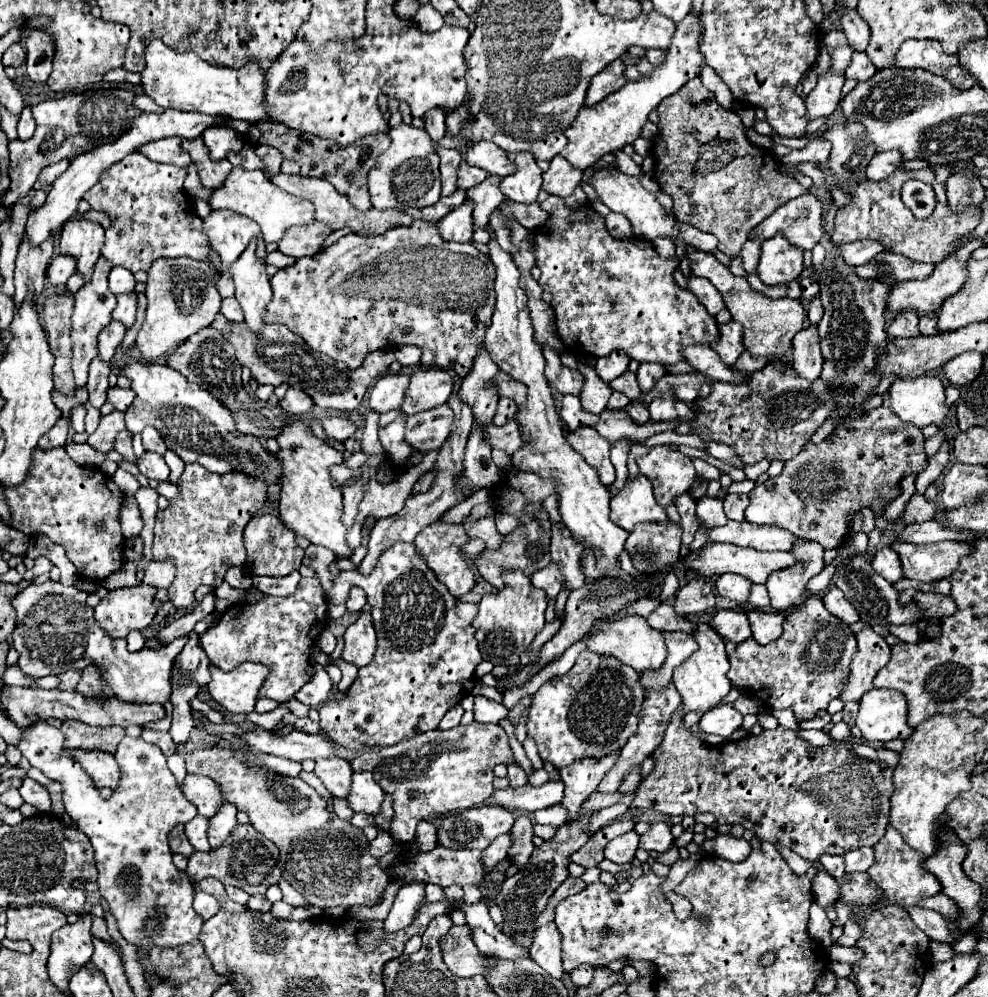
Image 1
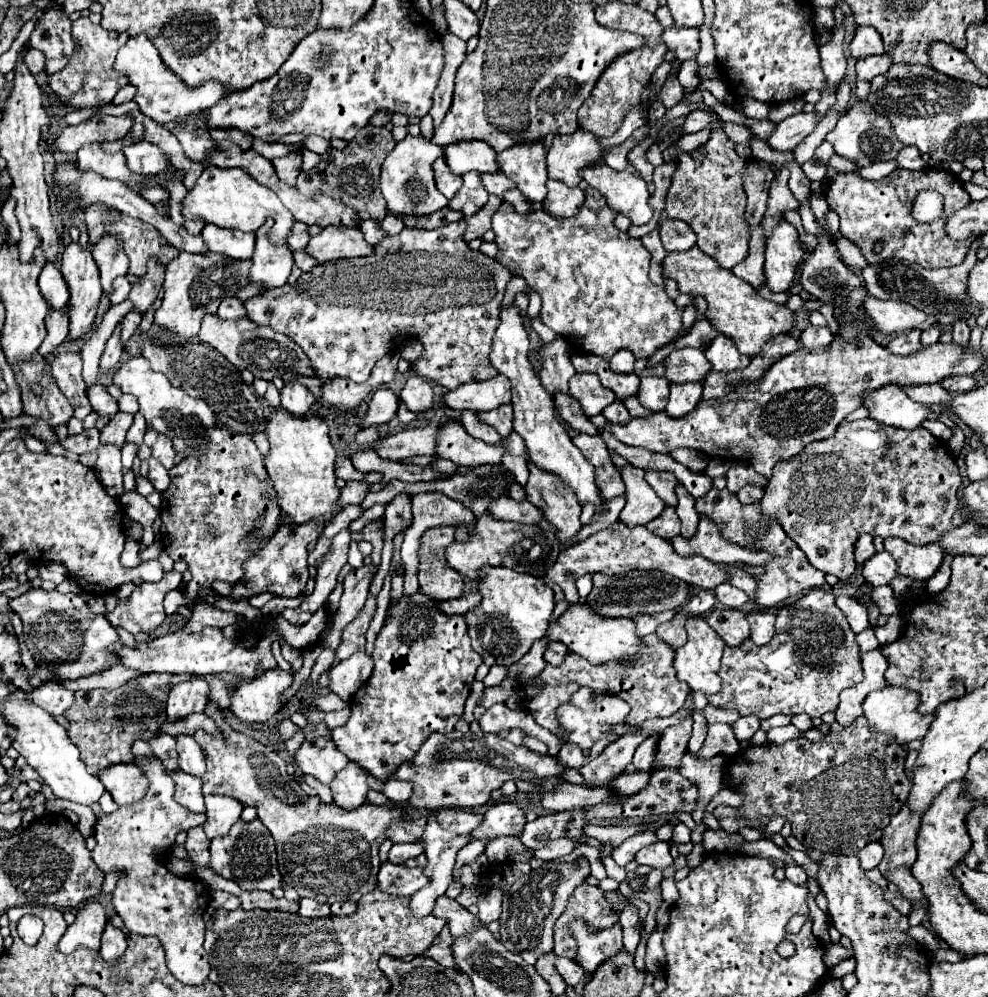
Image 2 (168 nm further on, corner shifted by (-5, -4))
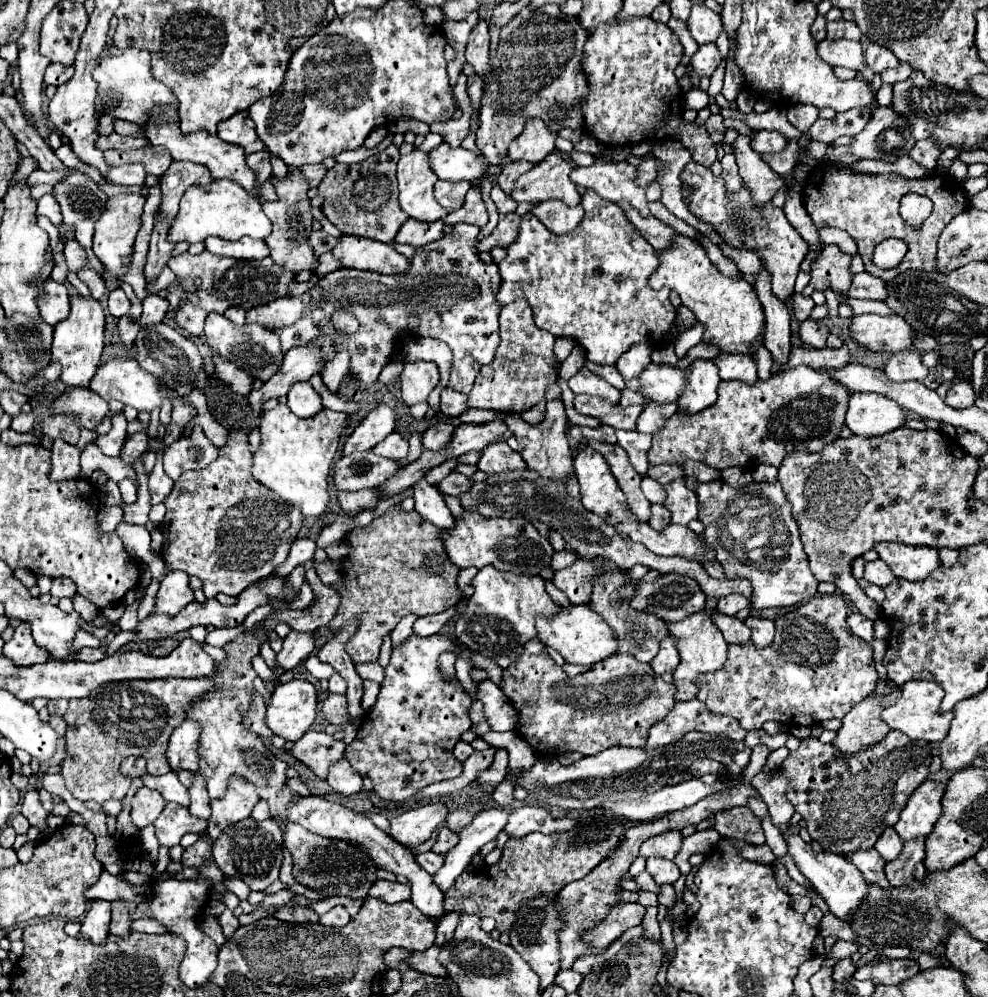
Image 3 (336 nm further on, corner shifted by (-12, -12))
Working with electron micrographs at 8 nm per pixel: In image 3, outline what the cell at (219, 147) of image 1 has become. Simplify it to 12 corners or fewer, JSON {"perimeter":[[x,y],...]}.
{"perimeter":[[248,111],[218,125],[218,137],[244,147],[246,155],[264,149]]}

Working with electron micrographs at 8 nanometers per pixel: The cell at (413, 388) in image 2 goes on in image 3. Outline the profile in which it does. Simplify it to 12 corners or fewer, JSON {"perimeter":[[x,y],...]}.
{"perimeter":[[404,361],[402,399],[416,405],[438,385],[436,363]]}

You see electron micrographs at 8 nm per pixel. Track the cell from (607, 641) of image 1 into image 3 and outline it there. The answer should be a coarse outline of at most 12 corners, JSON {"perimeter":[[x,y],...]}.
{"perimeter":[[588,605],[536,619],[538,639],[566,663],[592,667],[616,637]]}

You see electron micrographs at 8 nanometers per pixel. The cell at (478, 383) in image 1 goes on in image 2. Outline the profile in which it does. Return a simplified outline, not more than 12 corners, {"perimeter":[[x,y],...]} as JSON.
{"perimeter":[[461,411],[465,431],[487,443],[501,441],[497,429],[479,419],[479,411]]}

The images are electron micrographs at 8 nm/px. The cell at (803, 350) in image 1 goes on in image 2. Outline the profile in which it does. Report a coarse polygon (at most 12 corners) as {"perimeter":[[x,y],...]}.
{"perimeter":[[807,327],[801,333],[805,349],[833,343],[827,327]]}

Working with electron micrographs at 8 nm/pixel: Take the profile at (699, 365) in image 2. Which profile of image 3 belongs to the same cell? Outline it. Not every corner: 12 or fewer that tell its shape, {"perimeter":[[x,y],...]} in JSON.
{"perimeter":[[650,363],[640,373],[640,395],[674,403],[688,369]]}

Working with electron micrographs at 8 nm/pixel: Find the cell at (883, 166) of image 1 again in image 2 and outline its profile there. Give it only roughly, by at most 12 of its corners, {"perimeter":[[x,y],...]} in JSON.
{"perimeter":[[903,147],[897,169],[923,169],[917,147]]}

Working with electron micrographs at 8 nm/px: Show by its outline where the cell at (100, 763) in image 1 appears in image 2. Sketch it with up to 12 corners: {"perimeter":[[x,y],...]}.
{"perimeter":[[133,763],[101,769],[101,783],[117,805],[147,793]]}

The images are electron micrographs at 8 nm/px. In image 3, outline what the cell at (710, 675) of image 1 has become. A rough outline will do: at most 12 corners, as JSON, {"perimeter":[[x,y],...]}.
{"perimeter":[[706,611],[668,623],[676,641],[678,679],[726,663],[720,629]]}

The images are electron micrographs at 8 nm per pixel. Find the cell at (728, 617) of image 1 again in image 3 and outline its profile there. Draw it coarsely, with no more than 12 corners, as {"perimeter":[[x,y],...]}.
{"perimeter":[[712,613],[712,621],[728,643],[750,641],[744,621]]}

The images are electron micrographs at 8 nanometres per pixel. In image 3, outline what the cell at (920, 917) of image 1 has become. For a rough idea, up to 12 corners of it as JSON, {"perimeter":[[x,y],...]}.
{"perimeter":[[876,849],[850,853],[868,883],[890,887]]}

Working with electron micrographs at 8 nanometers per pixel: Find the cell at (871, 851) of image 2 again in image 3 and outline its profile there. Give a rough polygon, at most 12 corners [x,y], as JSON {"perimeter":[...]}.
{"perimeter":[[886,827],[876,849],[886,861],[902,851],[904,843],[894,827]]}

